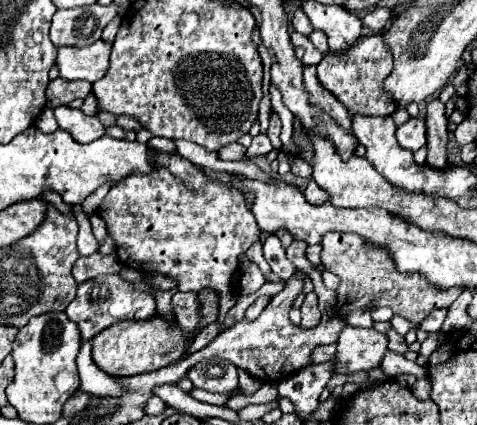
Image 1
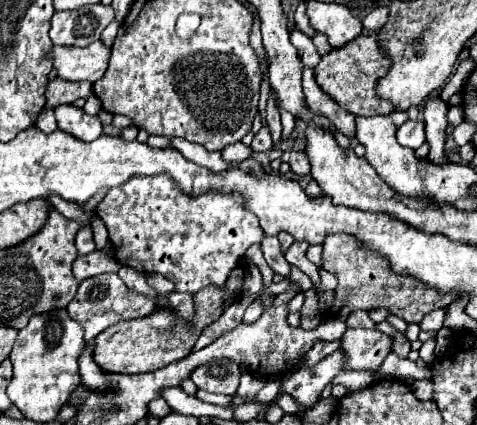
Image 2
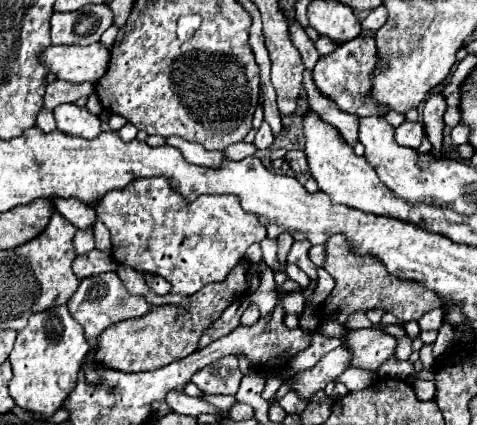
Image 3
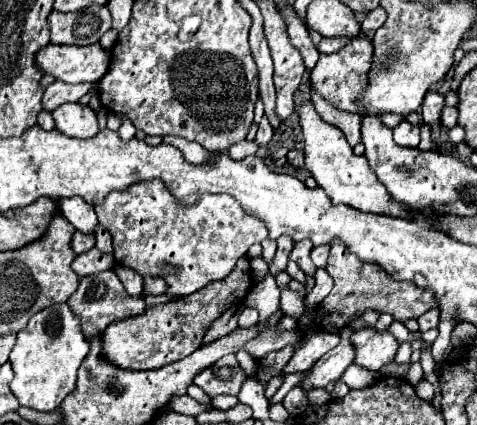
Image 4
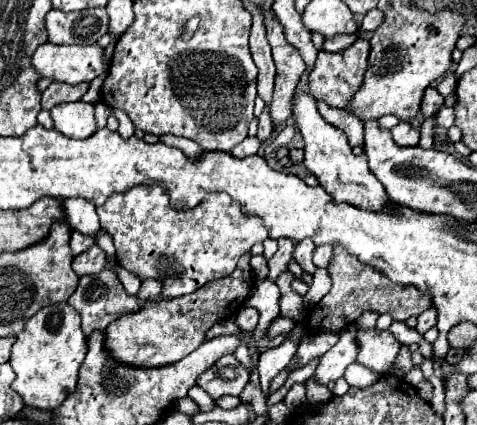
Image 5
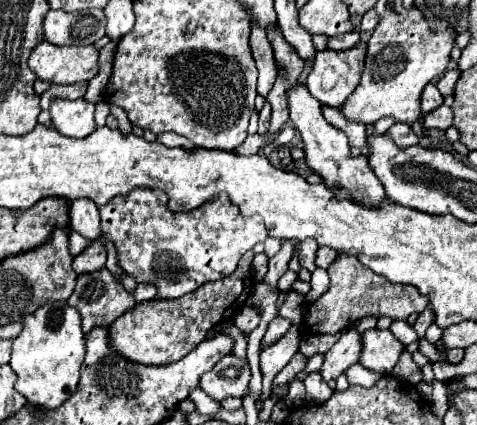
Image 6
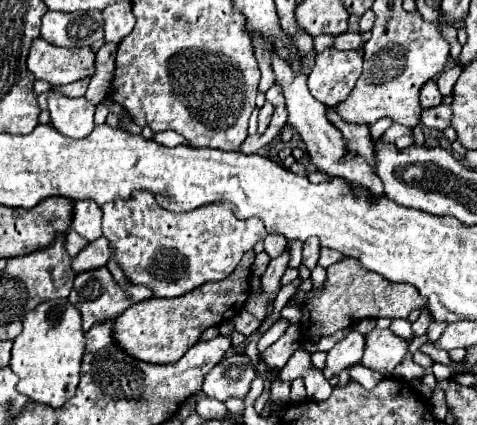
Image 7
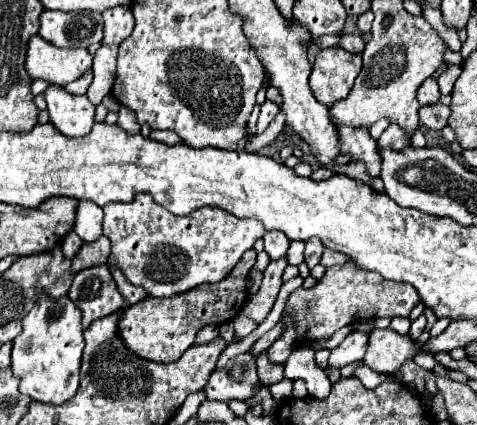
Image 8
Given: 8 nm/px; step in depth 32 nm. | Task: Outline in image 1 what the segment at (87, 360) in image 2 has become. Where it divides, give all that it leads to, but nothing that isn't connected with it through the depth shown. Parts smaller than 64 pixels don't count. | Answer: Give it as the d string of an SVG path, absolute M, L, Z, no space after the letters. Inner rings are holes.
M82 342L80 354L76 358L78 374L82 380L80 390L94 394L94 396L120 396L122 388L114 382L112 376L108 376L100 368L96 368L90 352L92 352L92 342Z

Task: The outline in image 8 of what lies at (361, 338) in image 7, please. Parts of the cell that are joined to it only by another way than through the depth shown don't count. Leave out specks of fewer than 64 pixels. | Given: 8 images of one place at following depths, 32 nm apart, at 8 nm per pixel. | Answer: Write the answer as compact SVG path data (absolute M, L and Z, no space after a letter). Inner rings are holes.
M350 332L346 336L346 340L332 350L330 354L330 360L328 360L328 370L330 368L342 368L350 362L356 362L356 360L362 360L364 358L364 352L368 348L368 334L366 332Z

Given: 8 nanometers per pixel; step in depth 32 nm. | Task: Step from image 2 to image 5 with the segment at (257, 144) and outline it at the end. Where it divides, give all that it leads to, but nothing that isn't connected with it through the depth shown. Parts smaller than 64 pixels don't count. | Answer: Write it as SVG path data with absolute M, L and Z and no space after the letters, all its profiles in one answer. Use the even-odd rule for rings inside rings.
M268 106L264 108L264 112L260 114L260 126L258 126L258 134L262 138L262 142L272 134L272 124L270 124L270 112L268 112Z

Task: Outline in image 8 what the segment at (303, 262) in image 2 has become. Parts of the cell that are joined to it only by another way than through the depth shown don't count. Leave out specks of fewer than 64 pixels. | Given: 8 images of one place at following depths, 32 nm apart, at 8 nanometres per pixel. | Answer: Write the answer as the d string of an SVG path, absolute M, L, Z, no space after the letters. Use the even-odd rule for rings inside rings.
M310 238L306 242L306 250L304 250L304 260L308 264L308 268L314 268L320 258L322 258L322 252L324 252L324 244L320 238Z

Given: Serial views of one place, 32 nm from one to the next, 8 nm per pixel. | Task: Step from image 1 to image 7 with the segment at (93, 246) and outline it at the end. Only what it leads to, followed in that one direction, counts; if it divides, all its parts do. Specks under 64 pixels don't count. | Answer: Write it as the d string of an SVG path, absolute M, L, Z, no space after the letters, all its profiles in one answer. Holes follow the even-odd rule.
M70 230L70 232L66 234L66 252L68 252L70 258L74 258L86 244L88 244L88 242L86 242L84 238L80 238L74 230Z

